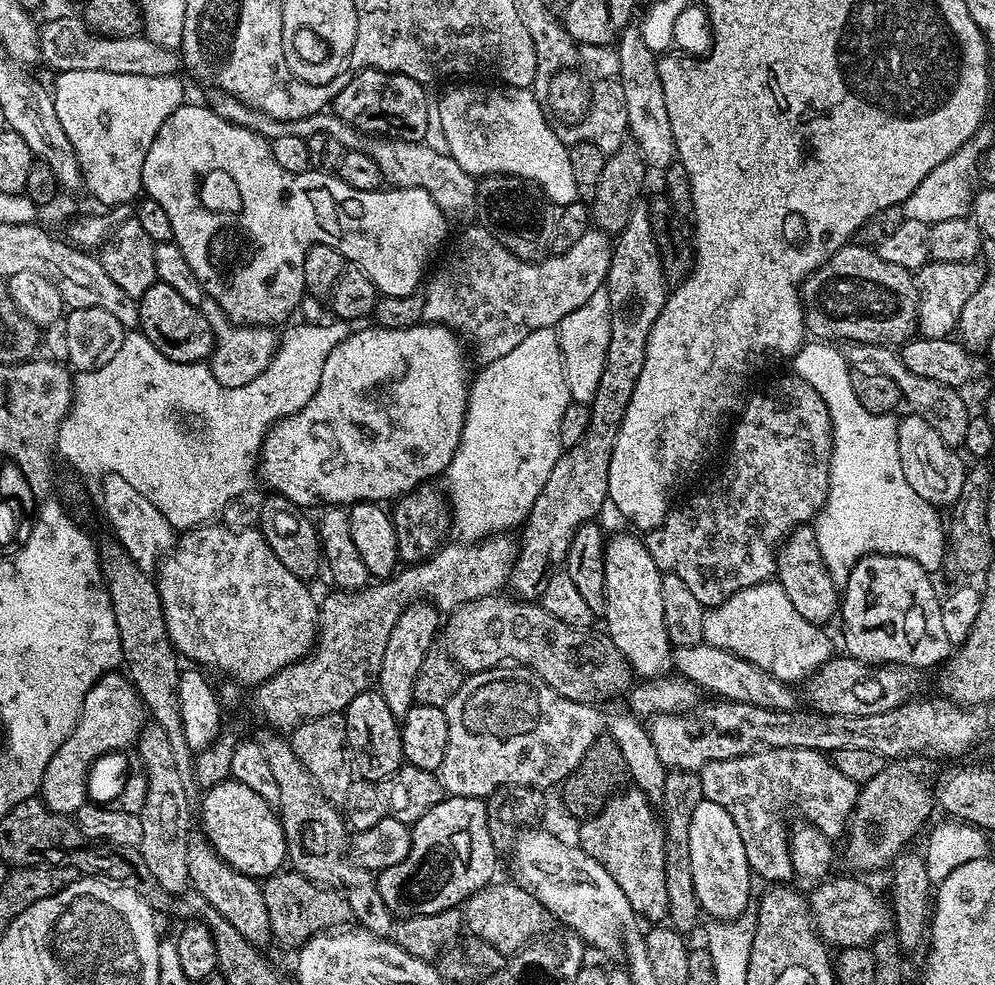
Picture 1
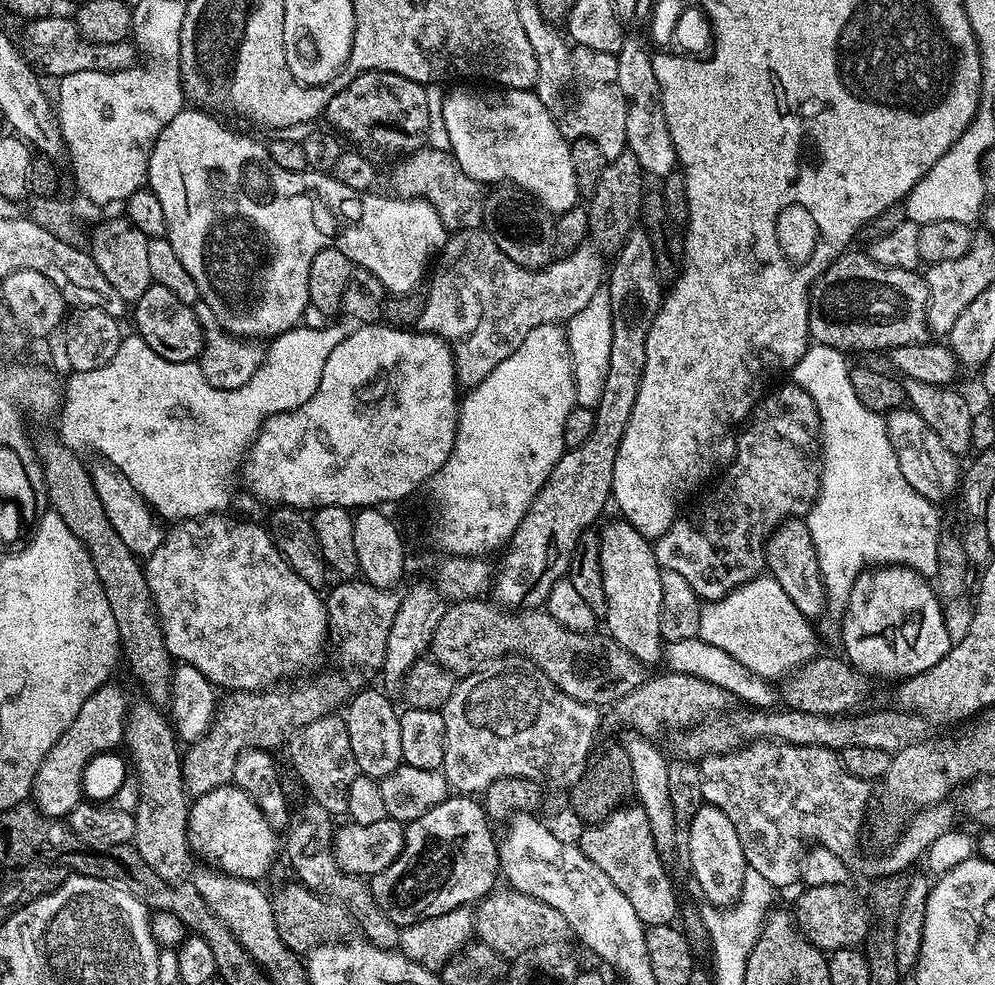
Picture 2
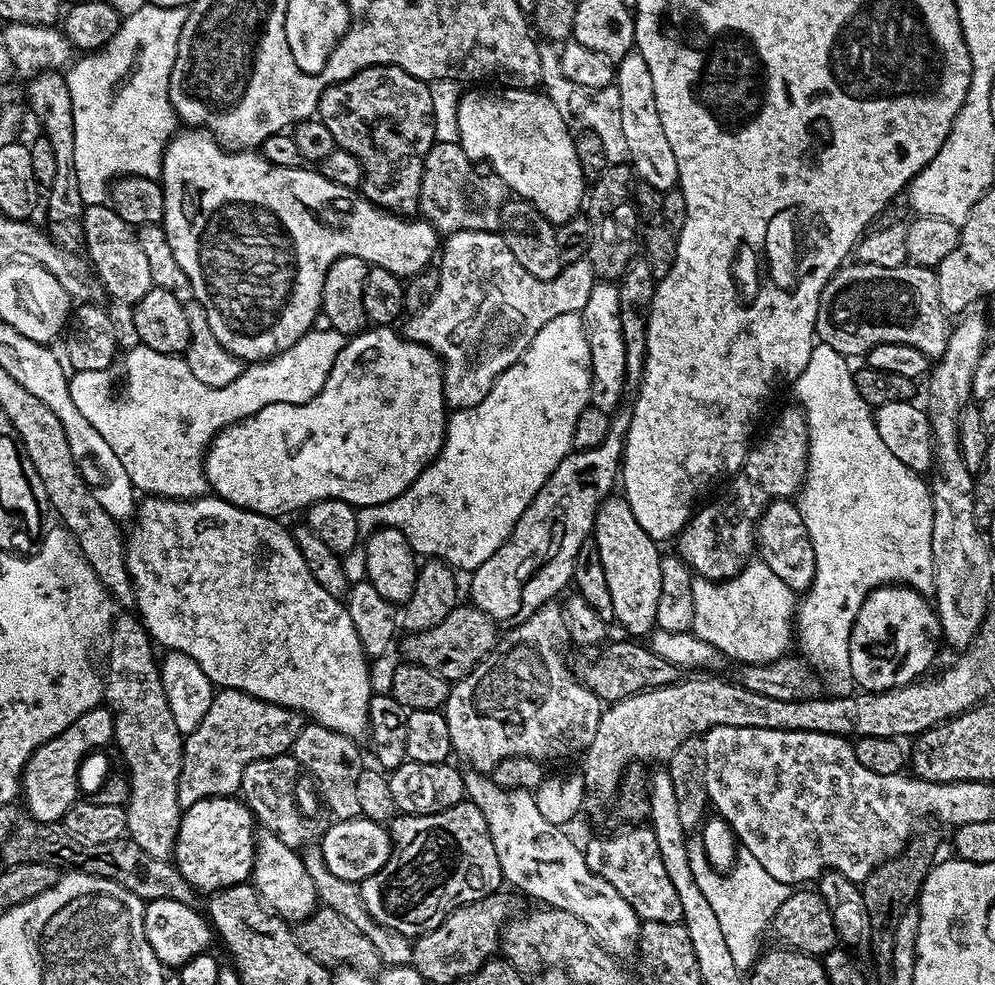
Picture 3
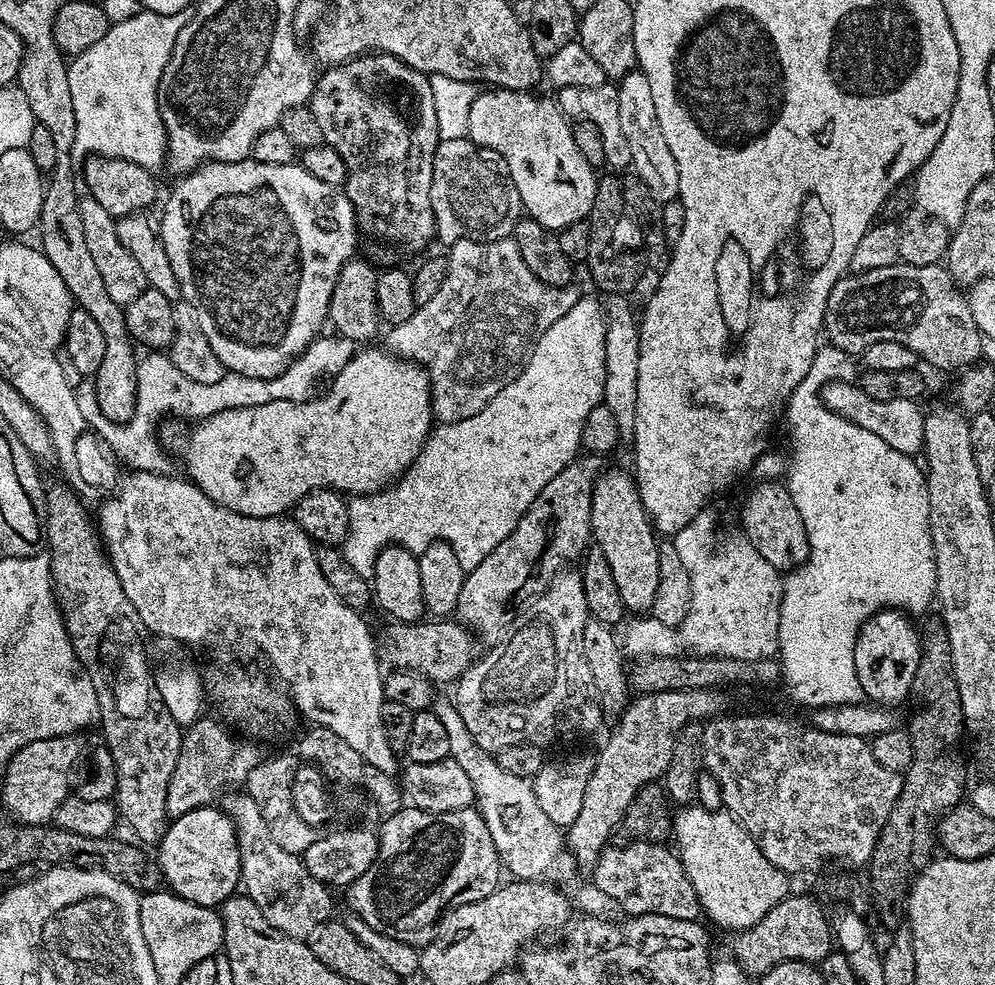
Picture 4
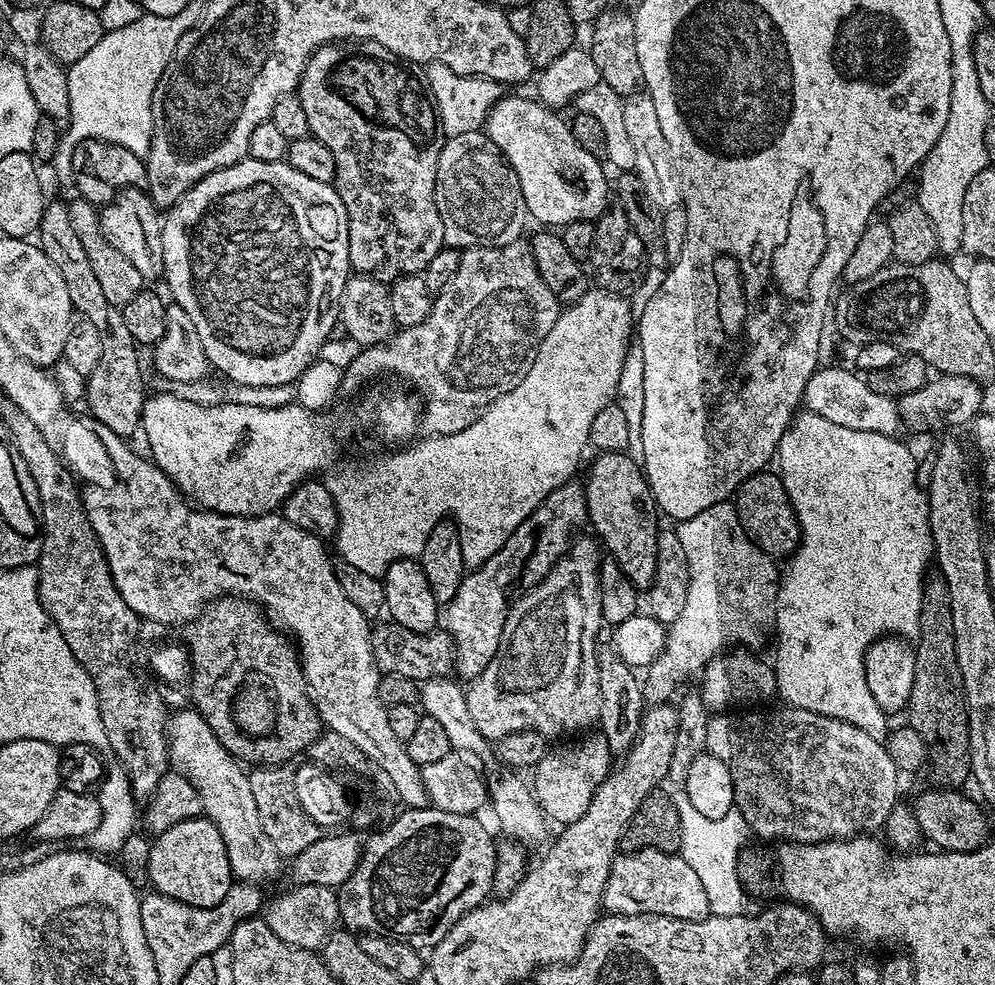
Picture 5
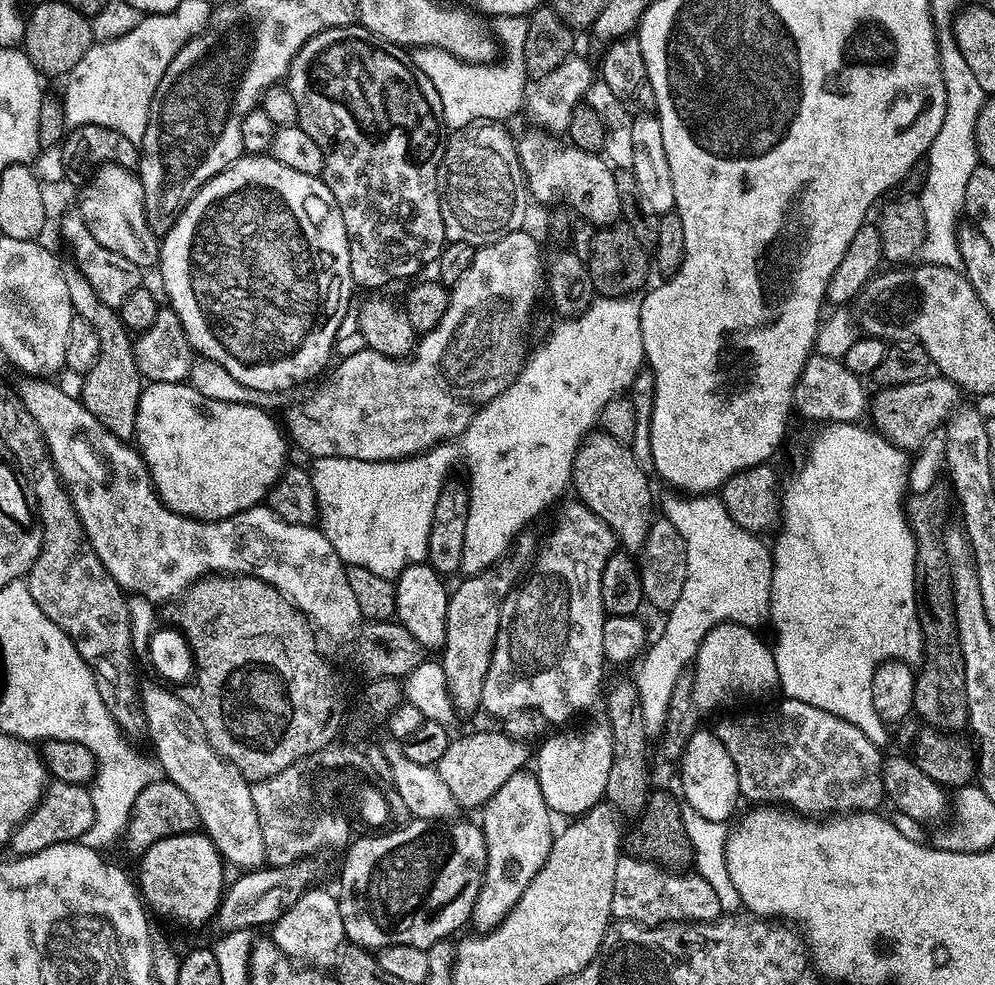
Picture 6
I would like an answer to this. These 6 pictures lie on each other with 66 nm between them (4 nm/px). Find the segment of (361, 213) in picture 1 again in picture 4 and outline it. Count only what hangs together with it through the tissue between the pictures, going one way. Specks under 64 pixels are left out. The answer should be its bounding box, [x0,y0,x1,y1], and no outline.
[162,158,358,378]

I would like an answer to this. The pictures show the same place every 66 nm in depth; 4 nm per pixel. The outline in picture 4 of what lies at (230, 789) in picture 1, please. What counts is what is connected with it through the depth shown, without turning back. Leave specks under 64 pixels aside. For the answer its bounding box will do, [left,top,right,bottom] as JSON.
[158,807,241,908]

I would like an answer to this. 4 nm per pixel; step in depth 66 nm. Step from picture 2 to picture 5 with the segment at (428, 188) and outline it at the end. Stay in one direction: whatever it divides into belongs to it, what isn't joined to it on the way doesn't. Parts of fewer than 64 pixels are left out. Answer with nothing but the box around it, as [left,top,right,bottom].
[436,130,529,250]

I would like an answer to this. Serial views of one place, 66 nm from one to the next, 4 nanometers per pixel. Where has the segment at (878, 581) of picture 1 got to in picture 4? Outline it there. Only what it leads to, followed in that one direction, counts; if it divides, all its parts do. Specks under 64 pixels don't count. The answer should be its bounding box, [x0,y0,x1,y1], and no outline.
[854,608,920,706]

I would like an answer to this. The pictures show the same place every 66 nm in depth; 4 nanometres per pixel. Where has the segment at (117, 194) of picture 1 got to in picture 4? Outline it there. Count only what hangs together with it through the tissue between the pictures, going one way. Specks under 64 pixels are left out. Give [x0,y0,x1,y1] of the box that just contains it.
[69,10,189,170]

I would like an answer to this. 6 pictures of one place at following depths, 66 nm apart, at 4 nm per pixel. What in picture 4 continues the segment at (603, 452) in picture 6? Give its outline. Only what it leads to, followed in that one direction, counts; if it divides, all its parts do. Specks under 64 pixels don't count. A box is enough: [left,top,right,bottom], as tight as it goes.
[592,468,658,614]

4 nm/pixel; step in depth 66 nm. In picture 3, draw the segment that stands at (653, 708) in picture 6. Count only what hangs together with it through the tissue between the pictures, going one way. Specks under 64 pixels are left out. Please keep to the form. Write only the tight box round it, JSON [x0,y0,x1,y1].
[691,558,798,665]

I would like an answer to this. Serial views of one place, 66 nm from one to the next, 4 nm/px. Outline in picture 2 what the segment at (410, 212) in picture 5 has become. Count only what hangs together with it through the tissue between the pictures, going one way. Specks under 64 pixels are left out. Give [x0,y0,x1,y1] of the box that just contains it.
[326,71,428,158]

